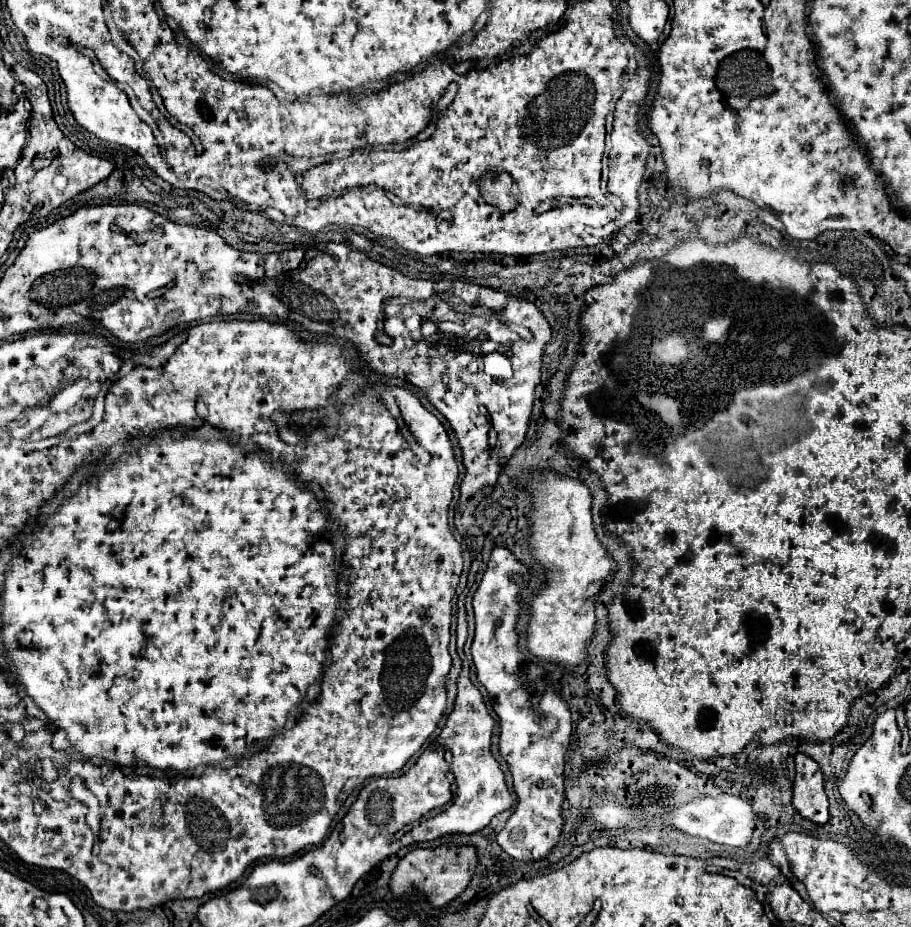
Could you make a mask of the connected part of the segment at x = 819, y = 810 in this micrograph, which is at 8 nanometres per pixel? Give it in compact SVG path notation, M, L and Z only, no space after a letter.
M796 754L796 776L794 776L794 794L792 794L792 806L796 812L814 822L814 824L826 824L828 814L828 796L824 792L824 778L816 764L806 754Z

